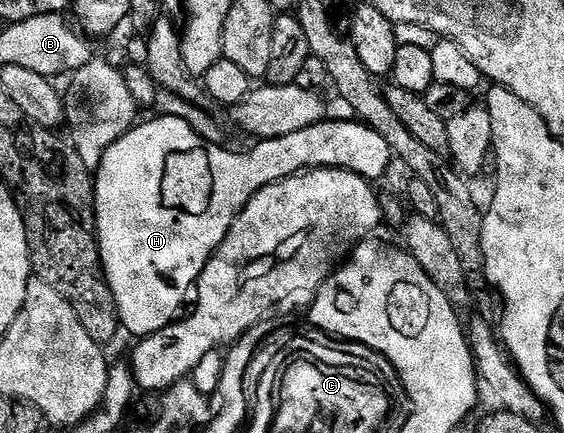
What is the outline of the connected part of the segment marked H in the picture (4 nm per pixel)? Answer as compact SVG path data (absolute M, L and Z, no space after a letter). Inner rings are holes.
M161 116L151 117L151 122L139 121L127 134L120 136L116 144L112 144L102 157L102 162L94 174L94 223L98 229L98 251L102 257L102 271L106 274L106 279L110 285L110 291L114 297L114 303L118 309L118 320L123 331L135 334L135 339L141 340L147 334L160 332L171 322L179 317L182 305L186 302L186 297L191 297L202 270L208 264L208 260L217 250L218 246L226 239L226 234L230 231L230 226L238 219L238 213L250 202L250 197L263 186L271 186L285 178L291 178L293 174L301 174L308 170L351 170L353 174L359 174L367 180L382 180L385 176L385 168L392 161L392 155L388 148L388 143L380 137L380 132L376 132L372 127L364 122L331 122L323 120L304 128L300 132L292 132L288 136L279 138L268 138L258 140L253 143L247 154L237 154L234 150L225 150L225 145L205 142L200 135L194 131L184 120L179 118L163 118Z

